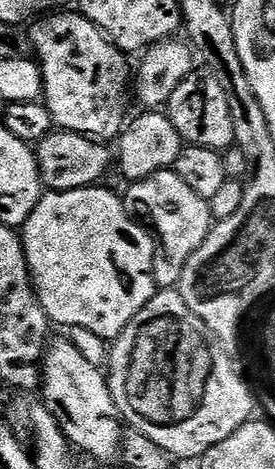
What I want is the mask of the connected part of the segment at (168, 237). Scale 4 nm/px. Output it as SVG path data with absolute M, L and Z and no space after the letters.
M162 169L150 177L133 182L129 188L130 190L124 193L125 208L129 209L131 218L155 240L152 258L153 284L159 290L173 289L182 278L182 272L188 259L192 259L192 255L198 250L200 243L204 243L204 239L210 234L212 224L210 203L200 195L196 195L196 191L192 191L192 187L188 187L188 183L184 183L184 179L180 179L179 174L170 169Z

